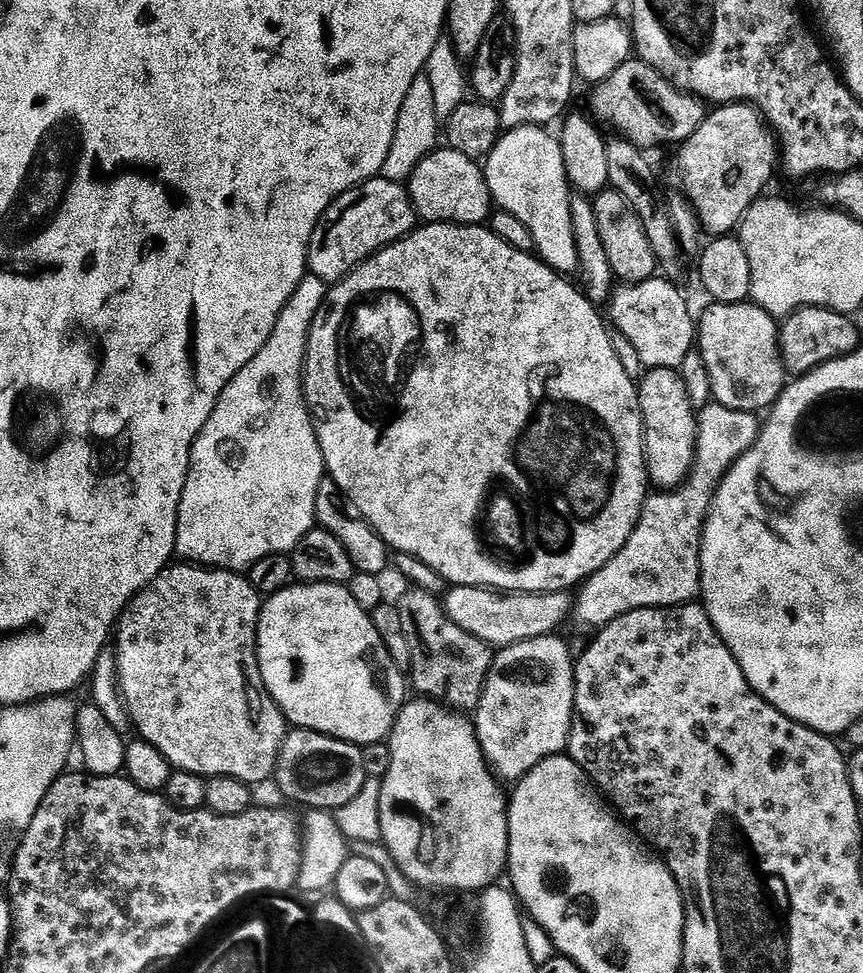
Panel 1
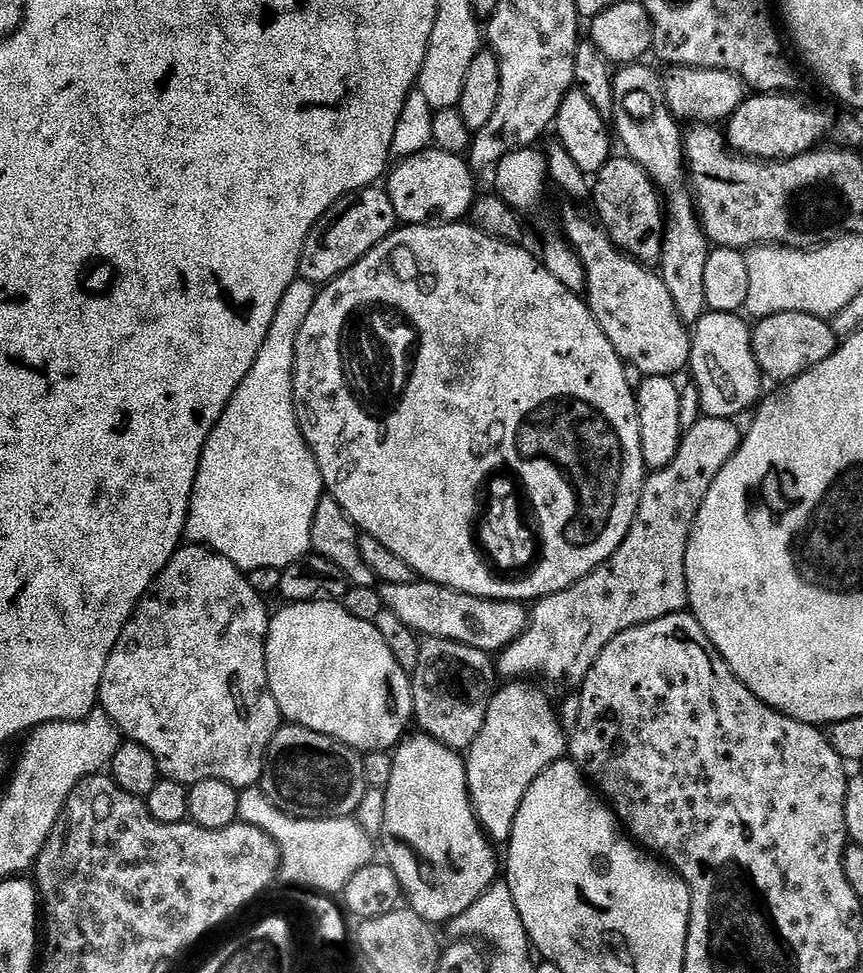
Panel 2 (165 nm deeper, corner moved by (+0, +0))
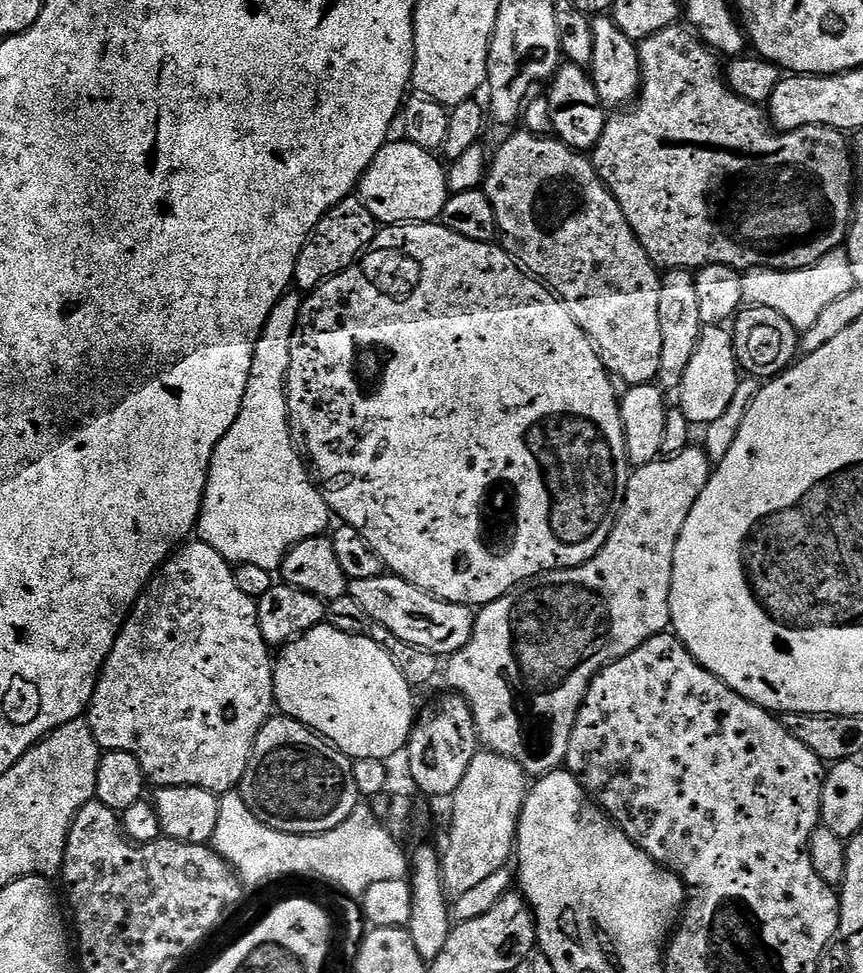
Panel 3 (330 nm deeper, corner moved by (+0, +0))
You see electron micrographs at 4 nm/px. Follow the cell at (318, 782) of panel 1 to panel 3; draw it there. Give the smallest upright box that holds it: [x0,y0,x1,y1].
[239,714,362,836]

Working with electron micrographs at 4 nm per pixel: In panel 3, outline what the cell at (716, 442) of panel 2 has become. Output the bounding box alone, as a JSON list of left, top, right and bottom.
[442,448,713,778]

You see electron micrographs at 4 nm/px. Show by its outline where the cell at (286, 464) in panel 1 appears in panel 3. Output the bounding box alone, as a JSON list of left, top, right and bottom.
[196,291,329,574]

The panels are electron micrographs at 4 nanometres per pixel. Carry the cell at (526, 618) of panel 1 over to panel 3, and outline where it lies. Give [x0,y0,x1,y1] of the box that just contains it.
[346,574,476,658]

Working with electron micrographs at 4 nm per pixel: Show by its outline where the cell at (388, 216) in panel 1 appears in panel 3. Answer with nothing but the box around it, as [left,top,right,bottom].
[295,195,378,294]

